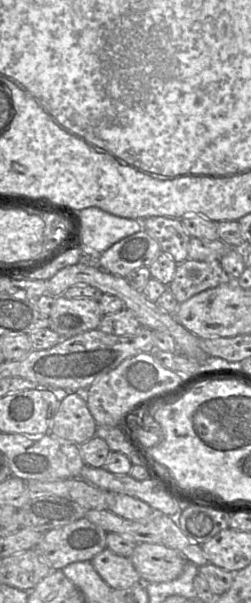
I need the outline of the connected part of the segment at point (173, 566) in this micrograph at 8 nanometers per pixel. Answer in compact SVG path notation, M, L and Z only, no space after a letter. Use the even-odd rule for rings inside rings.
M137 543L129 557L143 583L173 580L182 573L186 564L179 551L159 543Z

